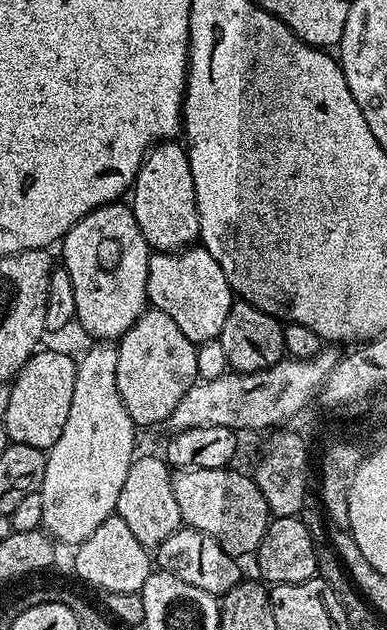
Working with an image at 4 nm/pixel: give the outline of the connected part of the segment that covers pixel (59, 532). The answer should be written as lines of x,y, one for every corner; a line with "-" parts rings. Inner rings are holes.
94,342
81,357
77,357
76,386
72,389
72,406
68,406
68,422
60,430
60,438
46,452
46,473
41,486
44,498
44,518
42,528
55,541
77,546
104,522
104,518
115,515
120,486
124,486
124,477
132,462
136,459
134,452
134,432
136,426
120,402
120,390
116,390
116,358
118,349
110,342

